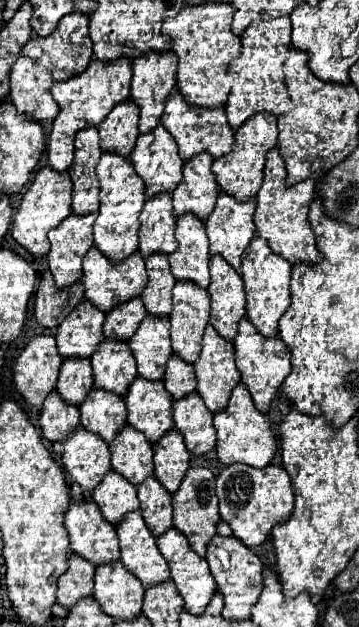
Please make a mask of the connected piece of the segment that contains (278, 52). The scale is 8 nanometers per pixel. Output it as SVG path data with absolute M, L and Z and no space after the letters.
M280 16L268 22L256 20L250 24L242 34L242 54L236 60L232 70L232 90L226 106L228 124L238 130L246 118L270 112L274 116L286 114L292 108L292 100L288 96L286 78L284 78L284 62L290 50L290 34L292 34L292 22L290 16Z

